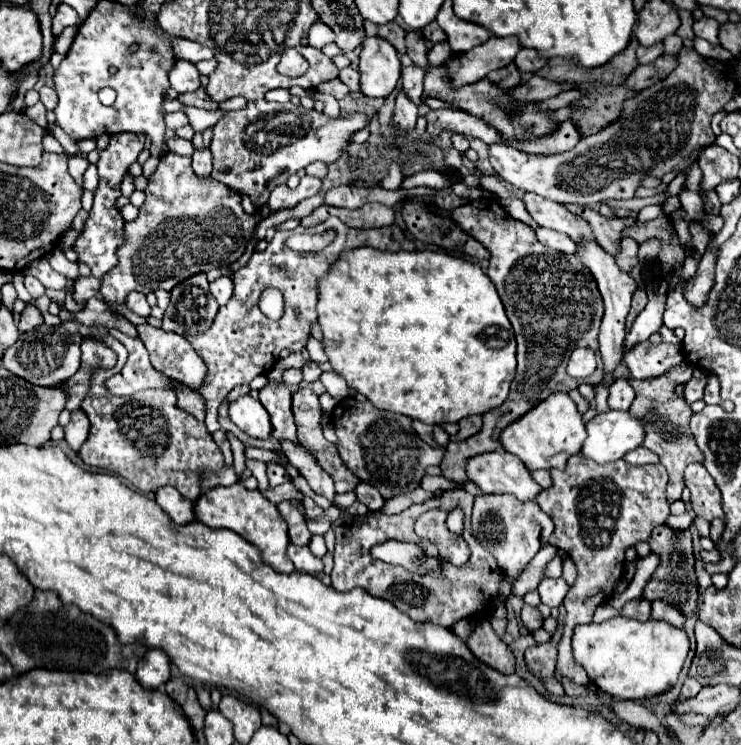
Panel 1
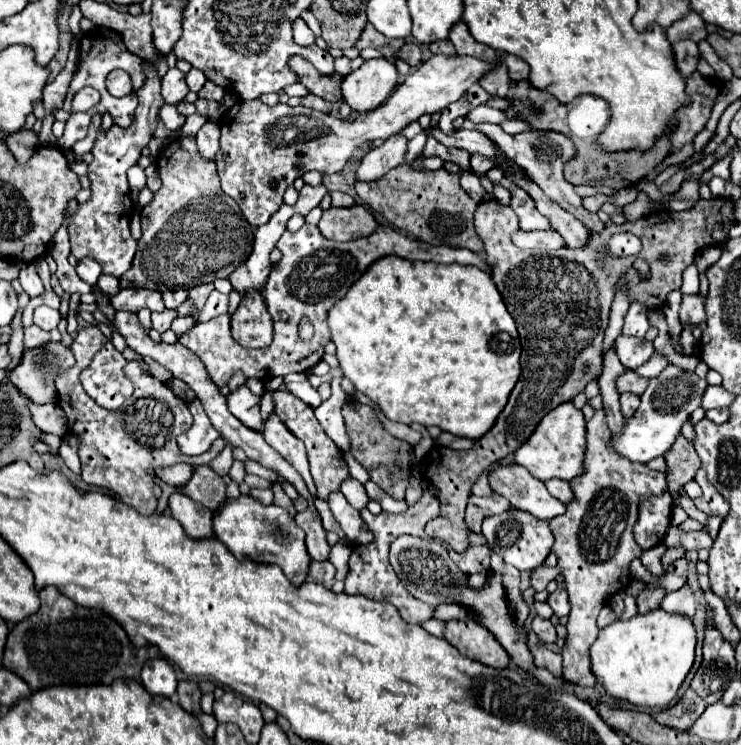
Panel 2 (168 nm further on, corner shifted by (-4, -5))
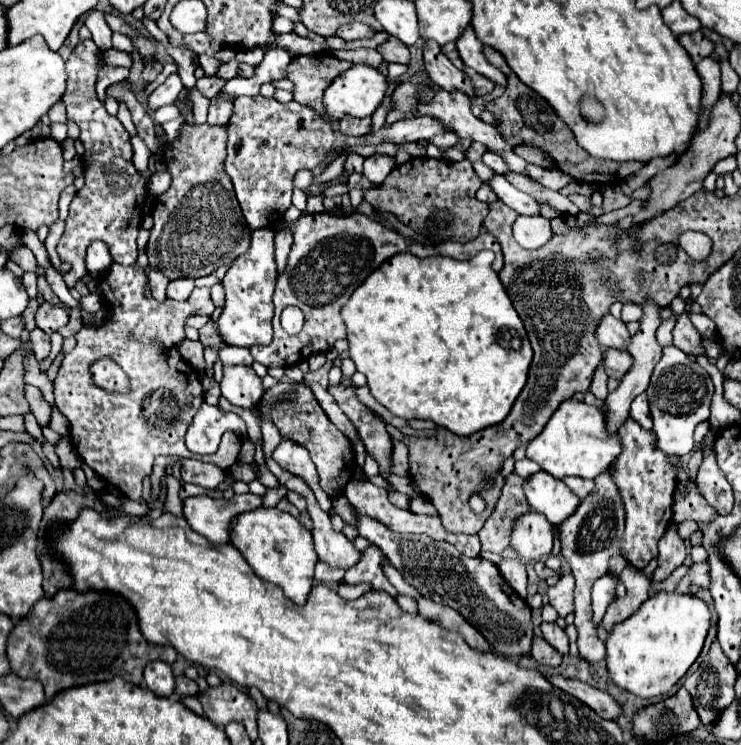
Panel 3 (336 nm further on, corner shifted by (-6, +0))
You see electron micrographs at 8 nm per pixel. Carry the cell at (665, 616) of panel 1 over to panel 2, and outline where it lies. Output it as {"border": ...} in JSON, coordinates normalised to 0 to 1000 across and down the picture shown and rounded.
{"border":[[[924,787],[919,792],[903,795],[895,803],[892,816],[897,816],[906,824],[927,824],[927,830],[935,830],[938,827],[938,803],[935,803],[933,789]]]}

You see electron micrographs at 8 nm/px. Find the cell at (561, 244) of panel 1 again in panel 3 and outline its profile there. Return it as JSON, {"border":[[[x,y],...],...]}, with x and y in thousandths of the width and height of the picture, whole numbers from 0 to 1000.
{"border":[[[730,289],[698,291],[692,299],[692,315],[703,332],[727,334],[744,321],[741,294],[733,294]]]}

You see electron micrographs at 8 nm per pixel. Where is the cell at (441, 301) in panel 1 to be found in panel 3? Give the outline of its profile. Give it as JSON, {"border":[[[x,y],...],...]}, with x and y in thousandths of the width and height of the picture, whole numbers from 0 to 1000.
{"border":[[[649,337],[646,342],[641,342],[633,350],[617,350],[611,345],[598,345],[598,342],[584,342],[576,348],[565,348],[560,342],[552,340],[541,340],[533,342],[528,348],[522,348],[511,361],[506,361],[501,366],[501,372],[495,372],[495,377],[490,377],[490,383],[484,383],[484,388],[479,388],[479,393],[471,399],[471,404],[463,409],[460,415],[460,426],[468,436],[468,458],[471,458],[471,474],[474,482],[482,490],[482,498],[490,501],[495,506],[495,517],[503,528],[503,533],[517,541],[530,557],[541,560],[541,562],[574,562],[574,565],[584,565],[601,576],[606,576],[614,584],[636,584],[646,576],[663,573],[676,568],[684,554],[690,552],[690,544],[695,541],[695,533],[703,528],[706,517],[711,514],[711,495],[717,490],[717,479],[719,479],[719,468],[711,452],[711,444],[703,434],[703,426],[698,423],[679,380],[673,377],[673,369],[665,364],[663,358],[665,350],[665,340],[663,337]]]}

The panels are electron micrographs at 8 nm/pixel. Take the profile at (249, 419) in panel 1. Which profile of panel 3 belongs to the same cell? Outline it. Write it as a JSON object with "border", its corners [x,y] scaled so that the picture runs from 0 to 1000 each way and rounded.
{"border":[[[306,490],[301,493],[298,528],[306,538],[325,549],[344,549],[355,530],[352,506],[341,498],[341,493],[331,490]]]}

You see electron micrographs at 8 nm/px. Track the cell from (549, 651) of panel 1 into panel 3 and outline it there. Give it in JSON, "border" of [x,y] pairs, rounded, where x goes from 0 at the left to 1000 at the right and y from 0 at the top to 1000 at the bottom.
{"border":[[[719,855],[717,882],[719,882],[727,893],[738,893],[738,895],[754,895],[754,893],[757,893],[757,879],[754,879],[754,874],[746,871],[733,855]]]}

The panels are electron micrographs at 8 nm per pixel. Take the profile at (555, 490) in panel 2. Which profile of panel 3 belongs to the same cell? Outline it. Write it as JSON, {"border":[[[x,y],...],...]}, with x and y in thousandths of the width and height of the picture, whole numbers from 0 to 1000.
{"border":[[[781,640],[760,643],[760,648],[762,648],[773,662],[779,662],[784,670],[789,670],[789,667],[800,659],[800,654],[803,654],[800,646],[795,646],[795,643],[781,643]]]}

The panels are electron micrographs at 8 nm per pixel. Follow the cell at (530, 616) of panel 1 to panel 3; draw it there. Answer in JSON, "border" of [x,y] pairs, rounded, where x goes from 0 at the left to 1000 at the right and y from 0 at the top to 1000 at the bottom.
{"border":[[[733,836],[733,839],[730,839],[730,847],[733,847],[733,855],[735,855],[757,879],[765,879],[765,877],[768,877],[768,858],[765,858],[762,847],[760,847],[752,836]]]}

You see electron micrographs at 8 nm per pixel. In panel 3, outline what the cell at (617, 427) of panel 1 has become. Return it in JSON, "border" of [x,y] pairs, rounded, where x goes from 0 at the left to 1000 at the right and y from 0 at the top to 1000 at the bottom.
{"border":[[[895,466],[895,479],[881,495],[879,514],[873,519],[873,533],[881,557],[881,579],[887,584],[887,597],[892,605],[906,611],[930,611],[938,600],[935,579],[943,568],[957,565],[957,544],[962,530],[962,511],[957,501],[933,487],[930,479],[914,466]]]}

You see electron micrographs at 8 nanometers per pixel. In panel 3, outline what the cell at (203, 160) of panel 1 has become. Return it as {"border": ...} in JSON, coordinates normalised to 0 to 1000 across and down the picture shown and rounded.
{"border":[[[293,125],[293,128],[285,133],[279,165],[282,165],[282,168],[306,168],[309,157],[312,157],[314,136],[317,136],[317,130],[309,130],[309,128],[304,128],[304,125]]]}

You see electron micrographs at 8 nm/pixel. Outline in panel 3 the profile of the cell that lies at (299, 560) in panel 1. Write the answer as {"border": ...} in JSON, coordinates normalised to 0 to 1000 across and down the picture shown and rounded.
{"border":[[[430,753],[425,761],[425,777],[436,780],[436,783],[460,783],[463,772],[466,772],[463,764],[449,764],[436,753]]]}

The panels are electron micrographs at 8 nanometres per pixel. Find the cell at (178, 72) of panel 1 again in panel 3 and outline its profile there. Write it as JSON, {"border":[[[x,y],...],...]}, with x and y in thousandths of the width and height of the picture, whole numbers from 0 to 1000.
{"border":[[[239,98],[228,101],[225,109],[217,111],[217,114],[201,128],[201,146],[204,146],[204,149],[212,149],[212,146],[220,144],[220,141],[233,141],[244,119],[247,119],[247,114],[244,114],[242,101],[239,101]]]}

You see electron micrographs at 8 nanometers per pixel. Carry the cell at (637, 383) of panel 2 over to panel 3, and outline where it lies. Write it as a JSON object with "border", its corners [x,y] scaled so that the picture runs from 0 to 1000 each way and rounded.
{"border":[[[816,468],[814,493],[822,506],[838,509],[846,501],[846,495],[852,493],[852,477],[846,477],[846,471],[835,471],[835,468]]]}

